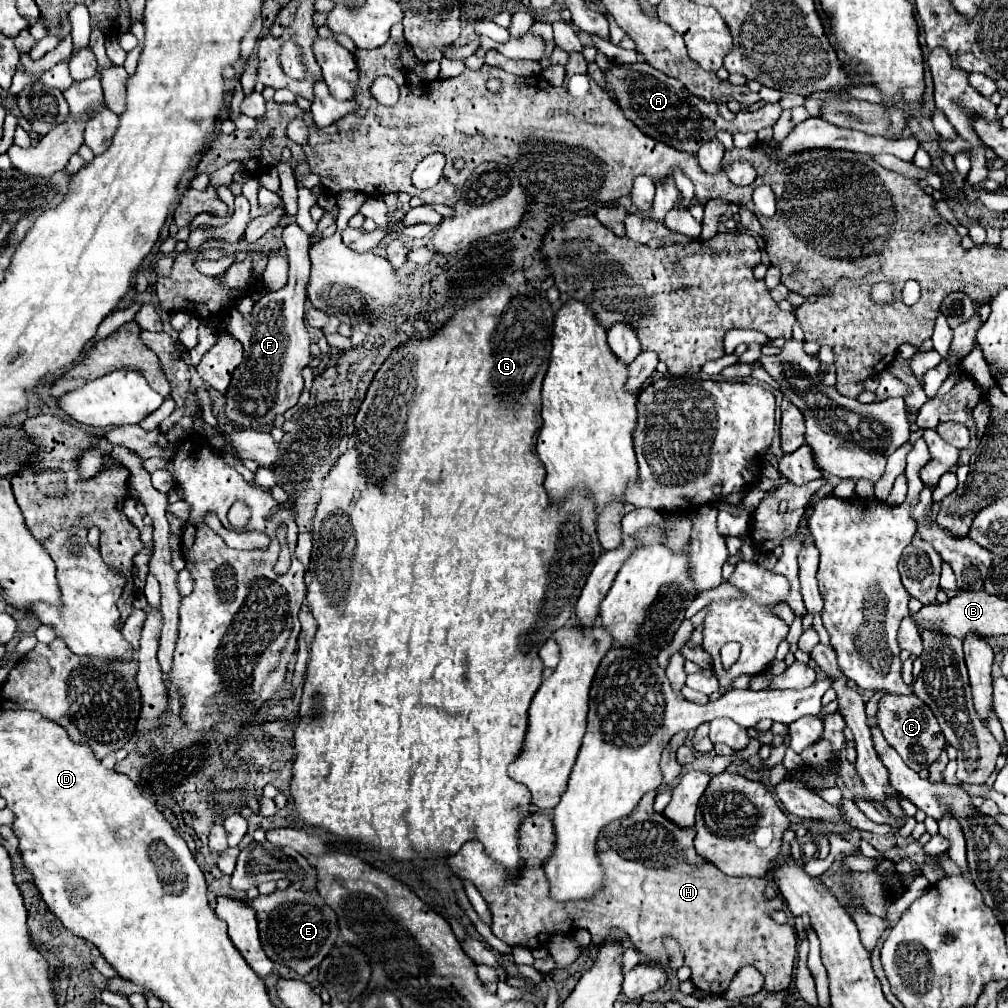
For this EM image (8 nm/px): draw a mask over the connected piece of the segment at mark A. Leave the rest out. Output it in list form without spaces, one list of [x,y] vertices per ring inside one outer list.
[[[644,61],[634,65],[614,65],[612,69],[604,71],[604,75],[606,75],[606,81],[612,85],[612,89],[616,91],[616,101],[620,109],[624,111],[624,115],[648,137],[658,139],[678,151],[696,153],[720,129],[726,129],[730,133],[736,133],[736,131],[746,133],[746,131],[760,131],[764,127],[772,127],[782,113],[780,103],[768,103],[760,107],[758,111],[736,113],[734,121],[724,121],[718,113],[716,103],[708,103],[692,95],[690,91],[684,89],[680,81],[664,75],[662,71],[654,69],[652,65]]]

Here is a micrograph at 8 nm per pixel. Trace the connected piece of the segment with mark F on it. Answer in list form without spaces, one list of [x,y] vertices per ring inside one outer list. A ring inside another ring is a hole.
[[[288,225],[282,233],[290,275],[288,285],[280,291],[270,291],[264,295],[248,317],[244,317],[236,307],[230,307],[224,321],[226,331],[238,339],[244,347],[244,359],[232,375],[232,383],[226,393],[226,417],[238,423],[240,427],[260,427],[272,425],[274,417],[286,413],[298,403],[298,397],[304,389],[302,369],[310,365],[310,335],[304,325],[304,303],[306,303],[306,283],[310,273],[308,247],[310,237],[296,225]]]

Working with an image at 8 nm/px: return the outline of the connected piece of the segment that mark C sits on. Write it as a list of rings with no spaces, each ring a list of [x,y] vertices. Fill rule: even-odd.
[[[884,695],[878,701],[876,719],[886,741],[898,751],[902,761],[916,773],[928,769],[946,747],[946,739],[938,727],[936,717],[932,715],[930,707],[924,701],[920,701],[916,695]]]

